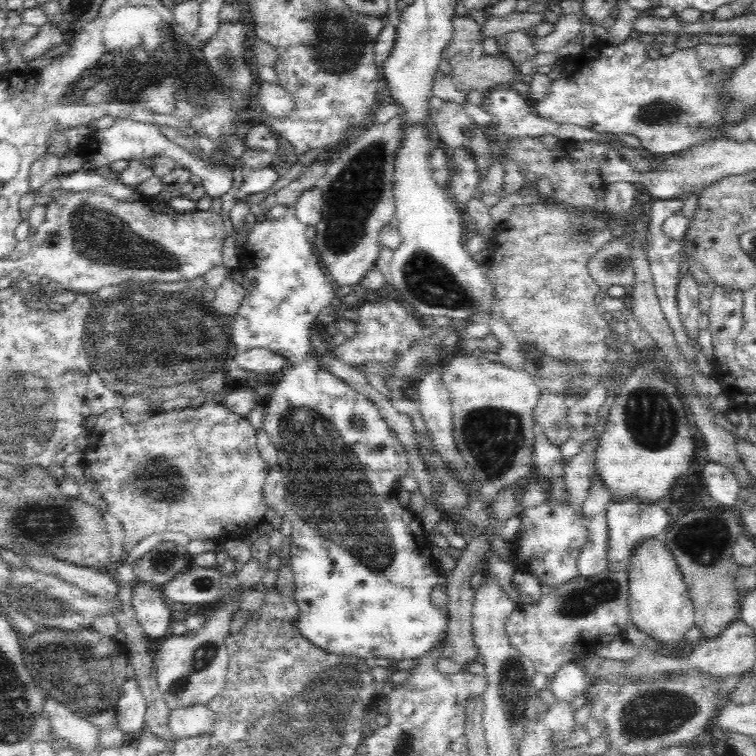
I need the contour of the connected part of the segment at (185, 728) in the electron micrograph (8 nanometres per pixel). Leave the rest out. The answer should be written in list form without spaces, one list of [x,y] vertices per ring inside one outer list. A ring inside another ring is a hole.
[[[195,705],[172,710],[169,713],[169,726],[174,738],[194,738],[194,736],[211,735],[215,717],[207,705]]]

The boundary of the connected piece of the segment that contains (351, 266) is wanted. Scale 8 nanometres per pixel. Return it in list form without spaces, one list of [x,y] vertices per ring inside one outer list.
[[[398,112],[388,122],[366,127],[362,132],[350,140],[343,150],[333,157],[328,172],[320,179],[317,188],[323,197],[322,220],[315,227],[316,237],[313,240],[313,252],[325,275],[331,280],[335,288],[339,286],[358,286],[369,270],[377,267],[378,255],[382,249],[380,232],[389,225],[395,217],[394,199],[394,162],[397,150],[401,147],[403,126],[405,120]]]

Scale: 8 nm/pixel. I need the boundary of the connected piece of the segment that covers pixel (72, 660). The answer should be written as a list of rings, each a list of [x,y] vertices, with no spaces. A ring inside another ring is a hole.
[[[43,625],[32,636],[21,637],[20,642],[24,661],[28,662],[28,670],[34,676],[39,691],[55,700],[58,698],[58,703],[96,727],[102,749],[129,743],[131,739],[122,733],[116,721],[122,684],[131,675],[127,671],[127,647],[122,642],[102,636],[91,627],[60,630],[55,626]],[[76,656],[80,656],[80,660]]]

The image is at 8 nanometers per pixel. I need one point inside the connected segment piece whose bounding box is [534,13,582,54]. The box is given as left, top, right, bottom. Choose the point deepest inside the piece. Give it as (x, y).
(569, 26)

